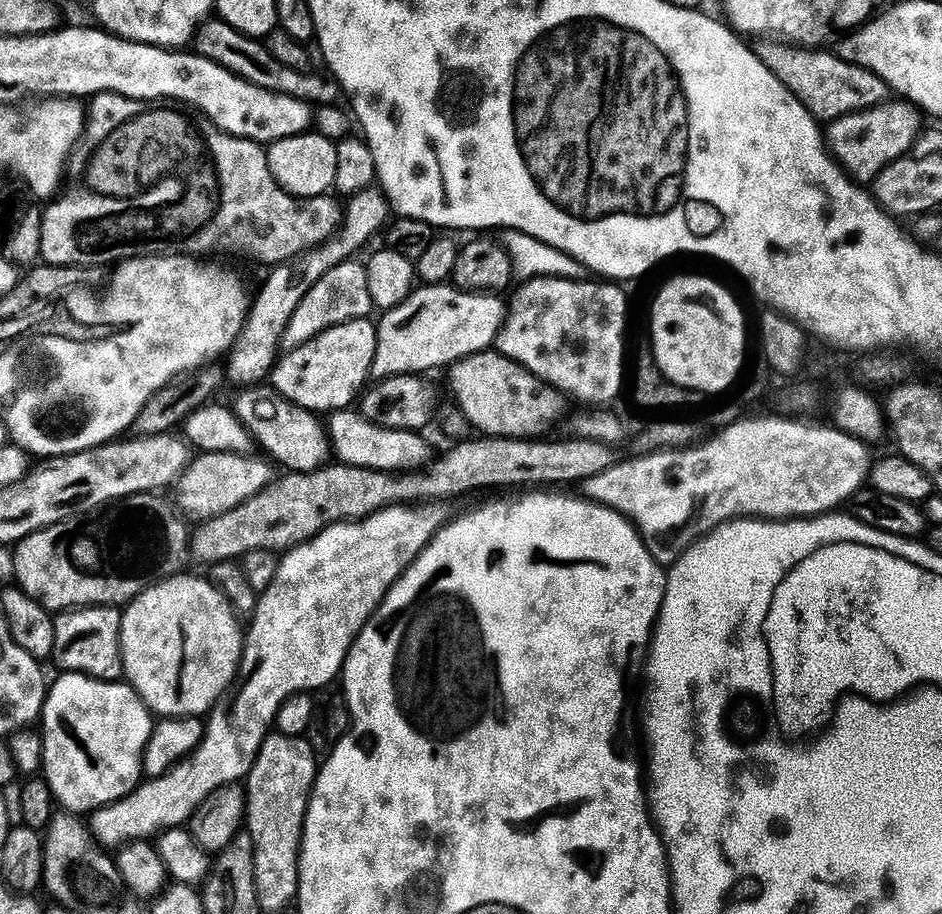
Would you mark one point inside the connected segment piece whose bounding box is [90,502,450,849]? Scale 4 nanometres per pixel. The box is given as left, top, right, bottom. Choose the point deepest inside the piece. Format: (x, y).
(326, 589)

